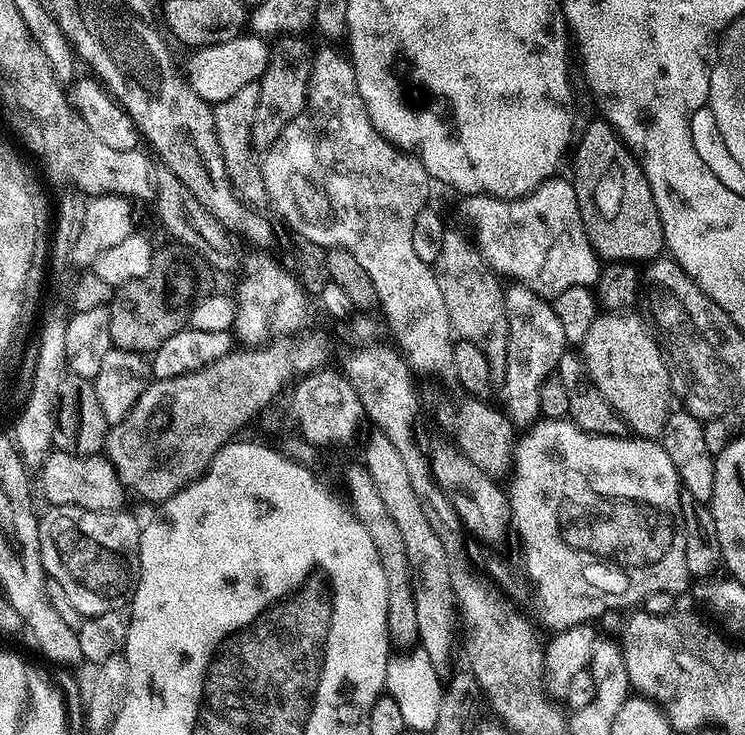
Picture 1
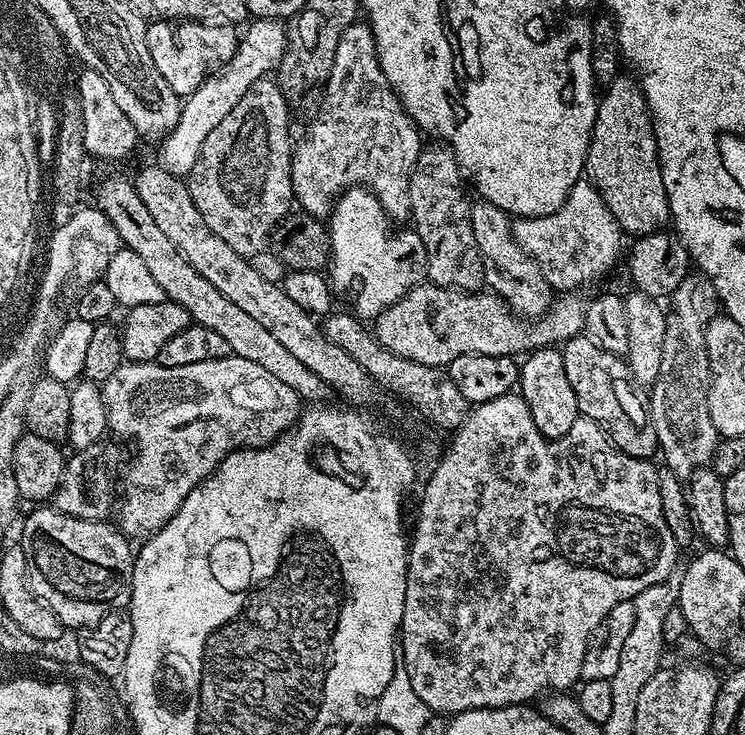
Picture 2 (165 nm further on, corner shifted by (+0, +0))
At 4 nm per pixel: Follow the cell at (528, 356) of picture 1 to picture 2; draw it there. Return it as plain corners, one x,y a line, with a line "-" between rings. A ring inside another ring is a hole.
476,202
472,206
472,225
480,256
484,260
485,285
497,296
501,296
517,316
521,318
542,316
552,305
554,290
550,282
546,282
538,262
527,256
512,239
508,213
493,204

